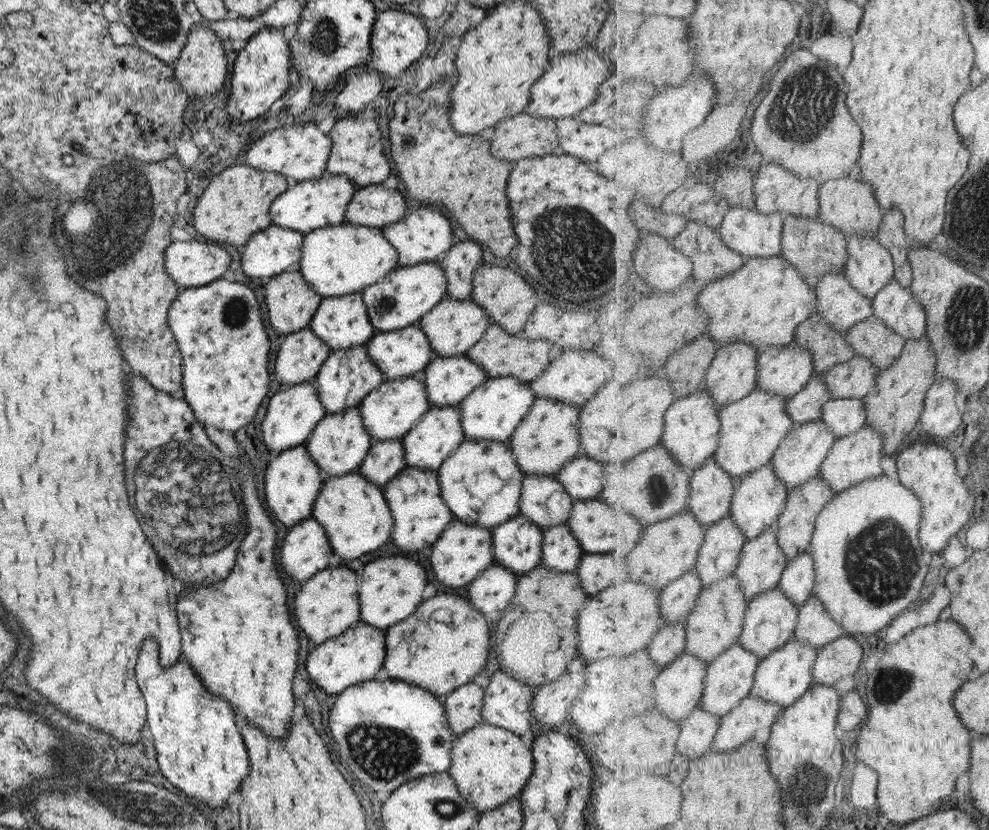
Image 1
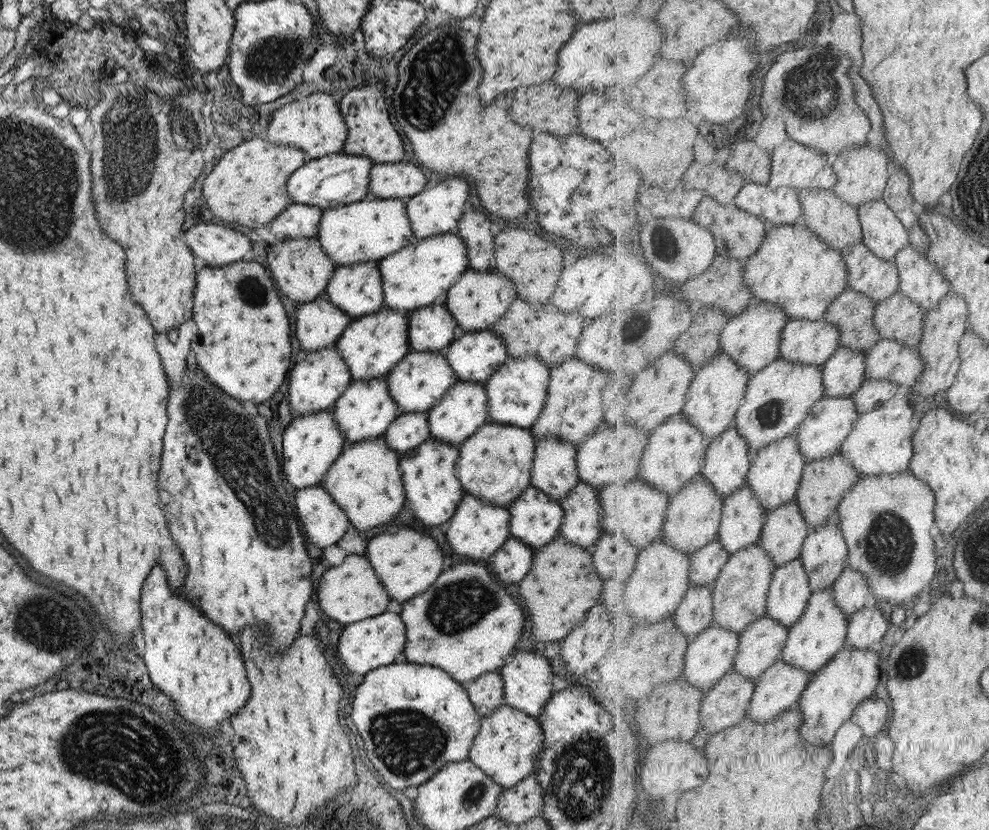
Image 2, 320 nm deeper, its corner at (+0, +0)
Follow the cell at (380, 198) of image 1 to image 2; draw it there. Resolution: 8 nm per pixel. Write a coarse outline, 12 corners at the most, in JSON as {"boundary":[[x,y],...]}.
{"boundary":[[413,162],[373,163],[368,195],[401,199],[421,192]]}

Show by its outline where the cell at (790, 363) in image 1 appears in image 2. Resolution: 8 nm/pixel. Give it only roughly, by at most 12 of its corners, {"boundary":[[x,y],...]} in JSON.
{"boundary":[[827,319],[789,320],[779,358],[825,365],[840,346]]}

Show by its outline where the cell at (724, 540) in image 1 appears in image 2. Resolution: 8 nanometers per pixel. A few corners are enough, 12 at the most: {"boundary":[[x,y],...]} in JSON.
{"boundary":[[746,484],[724,500],[718,540],[732,555],[759,543],[767,510]]}

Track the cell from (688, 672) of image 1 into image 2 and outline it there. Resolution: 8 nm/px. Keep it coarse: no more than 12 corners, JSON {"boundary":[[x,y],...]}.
{"boundary":[[712,624],[692,638],[680,676],[708,692],[734,669],[740,634]]}

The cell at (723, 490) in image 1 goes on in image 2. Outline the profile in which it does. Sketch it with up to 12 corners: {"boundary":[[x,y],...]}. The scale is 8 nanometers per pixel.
{"boundary":[[733,424],[710,440],[701,475],[725,500],[747,484],[752,457]]}

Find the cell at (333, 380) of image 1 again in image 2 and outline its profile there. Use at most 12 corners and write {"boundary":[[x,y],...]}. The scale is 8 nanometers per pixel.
{"boundary":[[381,306],[334,346],[351,380],[385,377],[410,352],[408,315]]}

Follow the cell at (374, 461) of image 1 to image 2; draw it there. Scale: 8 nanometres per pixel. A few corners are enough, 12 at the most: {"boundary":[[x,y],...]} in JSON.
{"boundary":[[427,412],[397,414],[382,436],[401,456],[430,436]]}

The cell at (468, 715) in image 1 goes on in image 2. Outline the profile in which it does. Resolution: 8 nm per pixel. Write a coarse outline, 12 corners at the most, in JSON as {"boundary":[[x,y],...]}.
{"boundary":[[497,670],[470,680],[464,689],[481,718],[504,704]]}

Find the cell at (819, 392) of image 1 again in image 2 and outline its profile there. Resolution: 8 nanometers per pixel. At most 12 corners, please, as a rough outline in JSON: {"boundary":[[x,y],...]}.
{"boundary":[[840,347],[824,365],[825,397],[866,381],[867,352]]}

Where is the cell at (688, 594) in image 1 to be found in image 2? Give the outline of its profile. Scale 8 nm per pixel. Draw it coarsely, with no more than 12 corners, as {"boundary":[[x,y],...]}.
{"boundary":[[718,539],[692,554],[691,587],[713,588],[730,555]]}

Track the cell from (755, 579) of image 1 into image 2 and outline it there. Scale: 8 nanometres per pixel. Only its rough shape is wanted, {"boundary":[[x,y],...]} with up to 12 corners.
{"boundary":[[795,498],[767,511],[758,544],[777,569],[800,558],[811,531]]}

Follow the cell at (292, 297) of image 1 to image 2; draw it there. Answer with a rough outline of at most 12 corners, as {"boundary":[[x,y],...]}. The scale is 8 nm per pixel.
{"boundary":[[317,238],[266,249],[279,295],[296,304],[326,288],[334,262]]}

